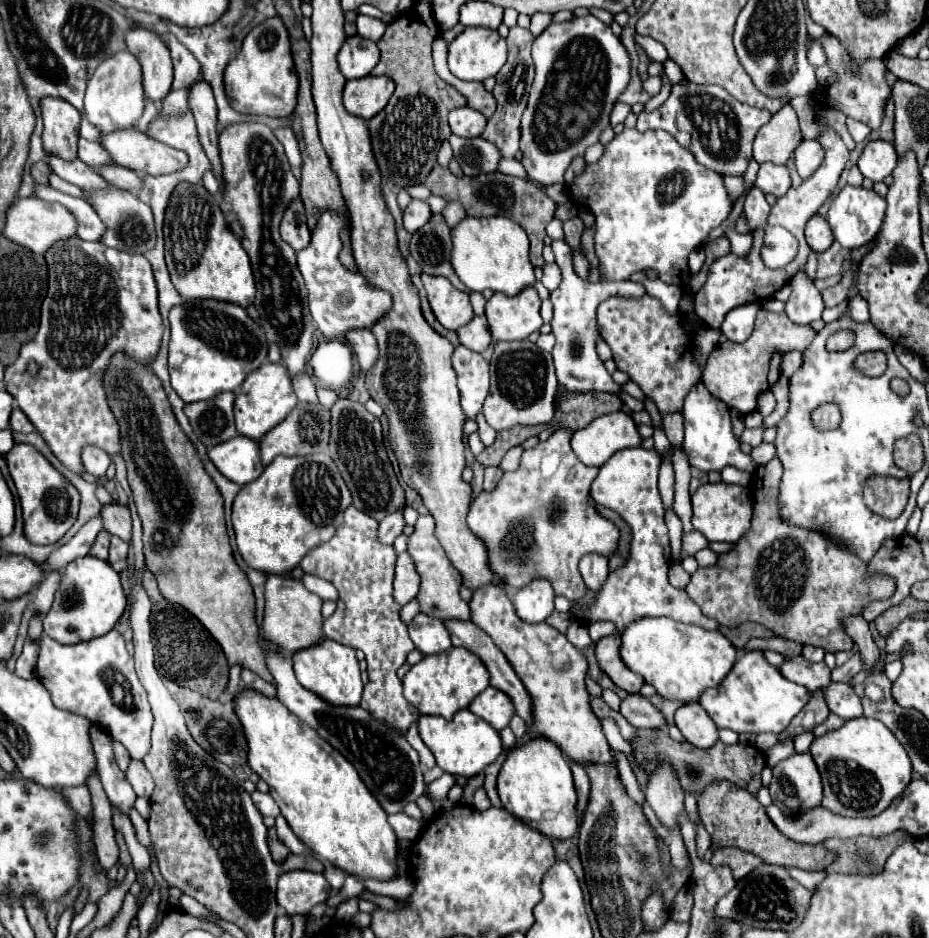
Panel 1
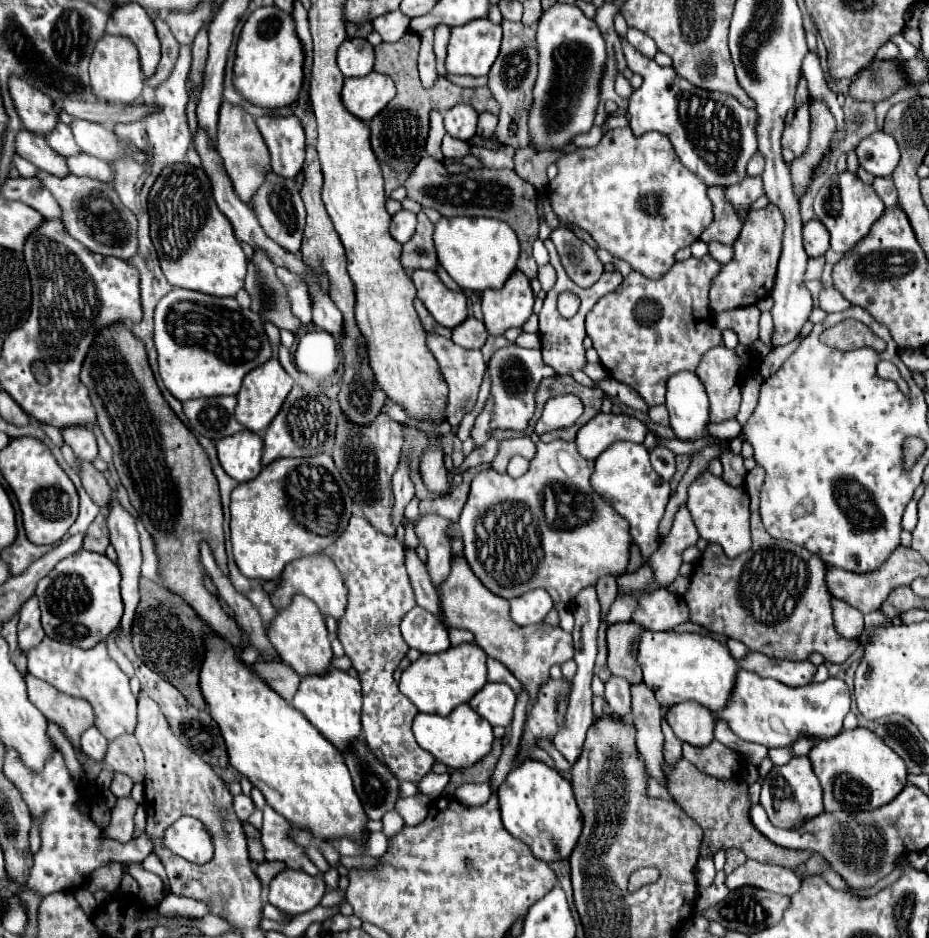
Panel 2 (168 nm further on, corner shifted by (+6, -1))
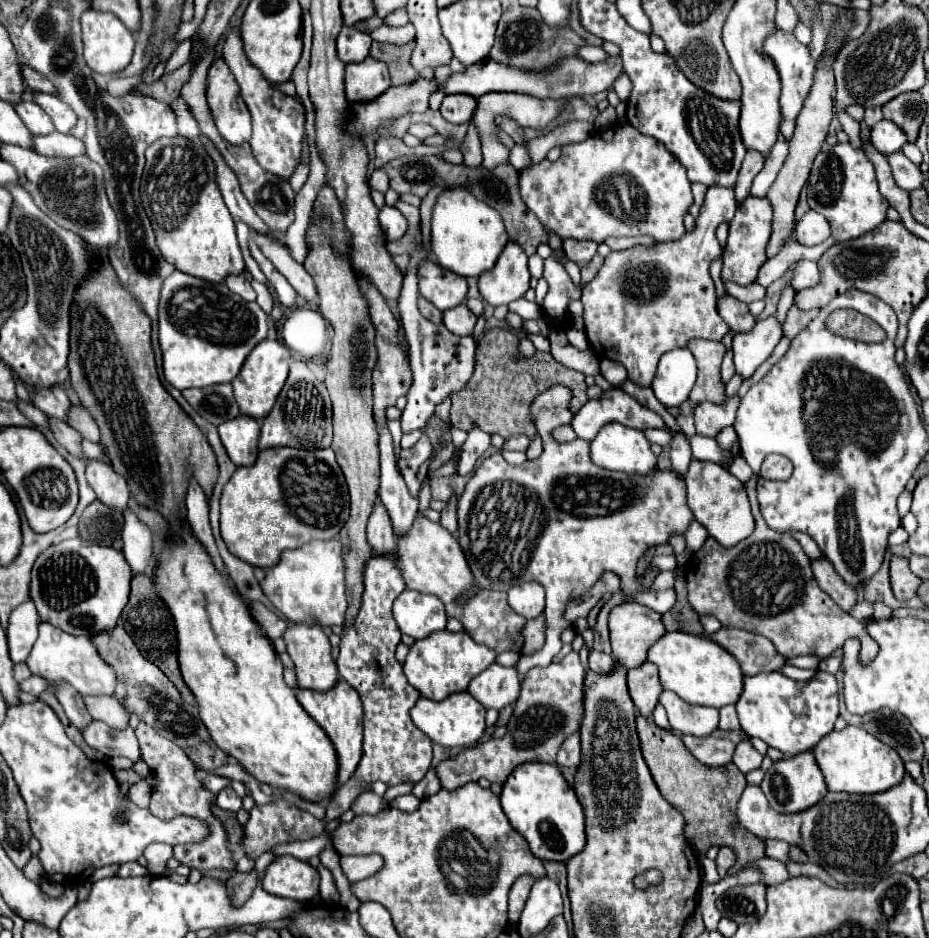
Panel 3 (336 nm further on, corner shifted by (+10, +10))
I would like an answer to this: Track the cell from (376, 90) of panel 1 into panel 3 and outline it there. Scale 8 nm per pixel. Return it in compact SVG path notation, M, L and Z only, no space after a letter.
M366 58L360 64L346 64L346 100L368 102L390 88L388 66L380 60Z

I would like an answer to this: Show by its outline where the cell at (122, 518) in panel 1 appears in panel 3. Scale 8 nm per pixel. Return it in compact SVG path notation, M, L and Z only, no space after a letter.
M48 418L48 428L50 428L50 432L54 434L54 438L58 440L60 446L64 446L64 448L66 448L70 454L74 454L76 458L86 460L86 458L82 456L82 450L80 450L80 440L82 440L82 436L80 436L74 428L66 426L66 422L58 422L56 418Z

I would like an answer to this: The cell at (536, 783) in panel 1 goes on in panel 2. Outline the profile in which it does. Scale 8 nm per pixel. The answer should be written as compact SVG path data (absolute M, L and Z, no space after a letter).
M536 759L522 761L498 787L498 801L504 827L524 841L538 859L550 863L570 857L582 831L582 815L570 781L566 781L556 769Z

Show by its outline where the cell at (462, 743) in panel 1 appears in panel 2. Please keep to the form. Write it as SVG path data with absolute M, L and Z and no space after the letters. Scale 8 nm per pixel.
M458 705L454 713L442 717L442 715L426 715L418 713L414 719L414 737L422 749L434 755L434 759L446 767L452 769L464 769L486 757L492 749L492 725L486 723L476 711L470 709L470 705Z

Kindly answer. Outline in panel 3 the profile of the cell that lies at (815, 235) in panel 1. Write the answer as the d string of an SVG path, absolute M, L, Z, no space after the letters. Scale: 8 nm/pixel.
M808 210L796 224L796 240L804 246L816 246L830 236L830 226L822 214Z

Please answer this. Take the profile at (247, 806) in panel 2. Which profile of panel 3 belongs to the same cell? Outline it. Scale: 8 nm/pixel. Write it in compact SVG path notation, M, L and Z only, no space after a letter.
M226 786L222 792L218 792L216 804L218 804L222 810L228 810L228 812L238 812L238 810L242 808L242 800L240 800L238 794L232 790L232 786Z

